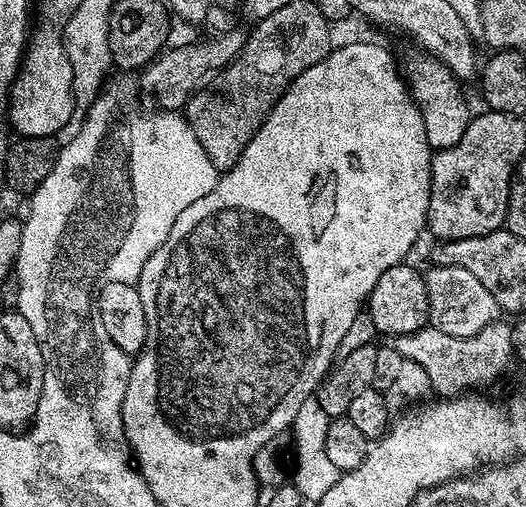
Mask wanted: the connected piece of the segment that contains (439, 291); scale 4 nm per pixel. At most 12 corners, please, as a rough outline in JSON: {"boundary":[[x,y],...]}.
{"boundary":[[472,271],[424,276],[431,328],[467,338],[499,318]]}

